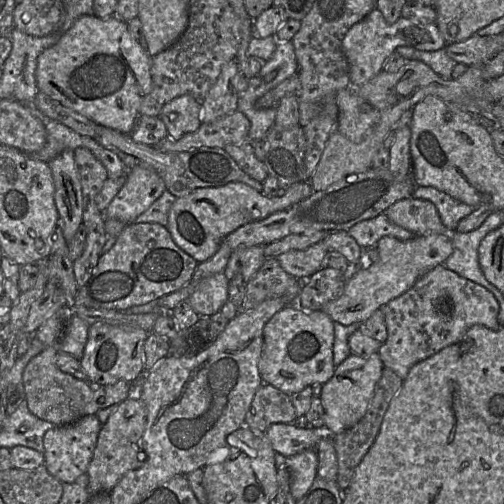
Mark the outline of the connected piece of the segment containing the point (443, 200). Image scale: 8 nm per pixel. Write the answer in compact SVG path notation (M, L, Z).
M416 185L412 198L432 202L438 210L443 225L450 233L456 231L459 221L475 209L475 207L456 200L447 193L430 186Z

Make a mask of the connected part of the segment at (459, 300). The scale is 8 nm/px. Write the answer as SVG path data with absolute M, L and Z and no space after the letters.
M438 265L419 278L408 291L380 308L384 313L387 327L387 339L378 351L383 366L391 369L404 380L412 366L447 346L459 343L470 327L481 325L491 330L498 330L499 308L494 295L483 286L459 276L444 265Z

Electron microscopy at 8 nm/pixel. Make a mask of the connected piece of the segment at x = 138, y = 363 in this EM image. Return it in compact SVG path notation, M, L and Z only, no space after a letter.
M95 323L90 326L89 337L80 359L88 381L93 386L113 385L119 380L134 382L145 373L145 342L149 332L138 327Z

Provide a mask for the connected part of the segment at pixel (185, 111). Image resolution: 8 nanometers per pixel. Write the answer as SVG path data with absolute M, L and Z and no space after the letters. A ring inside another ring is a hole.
M190 94L176 97L163 106L160 117L169 136L178 140L201 126L202 101Z

